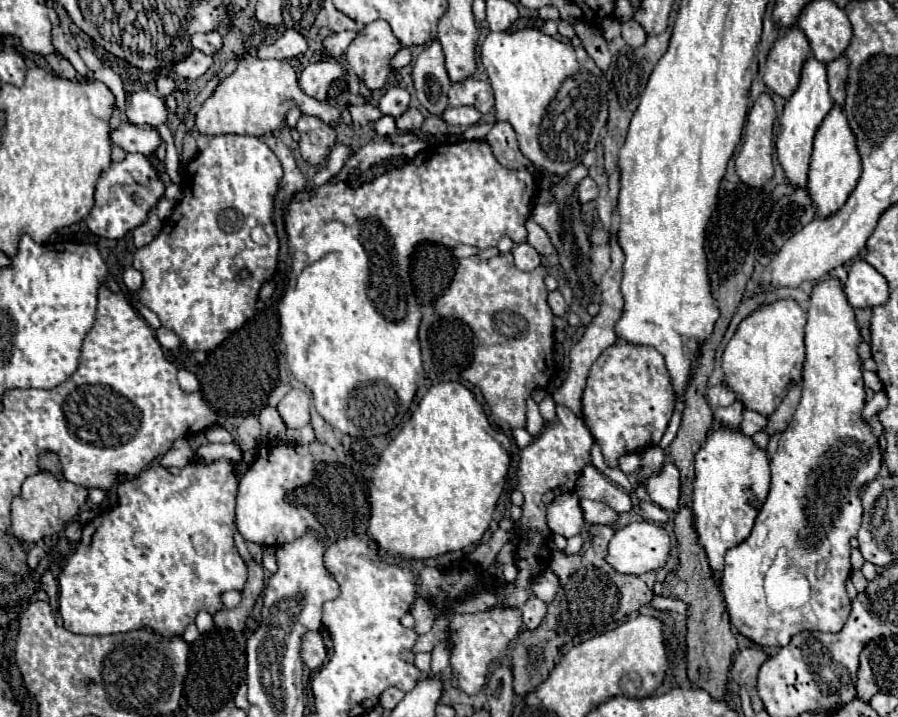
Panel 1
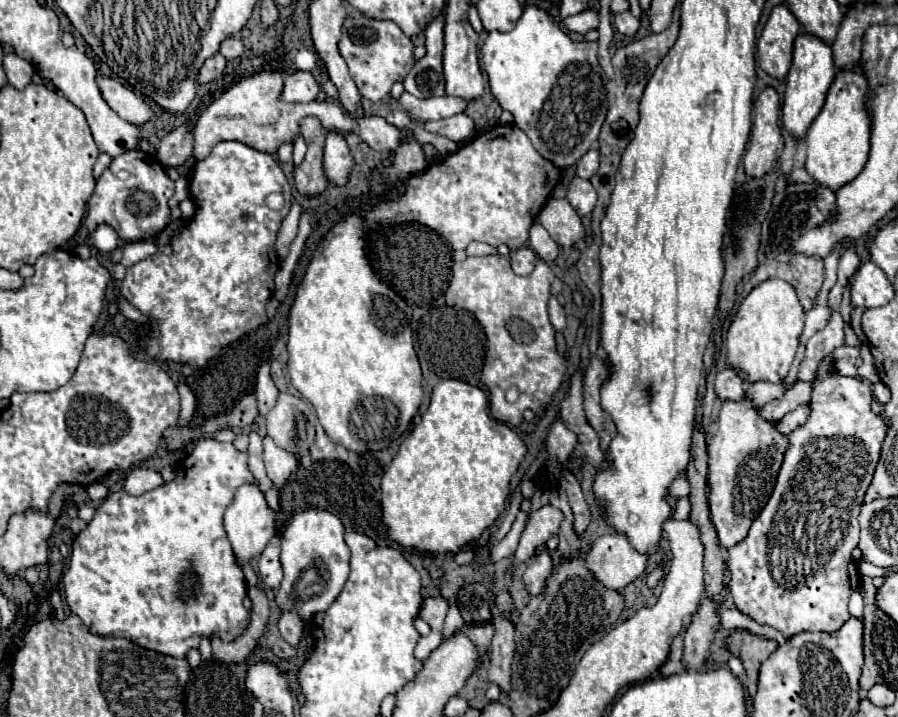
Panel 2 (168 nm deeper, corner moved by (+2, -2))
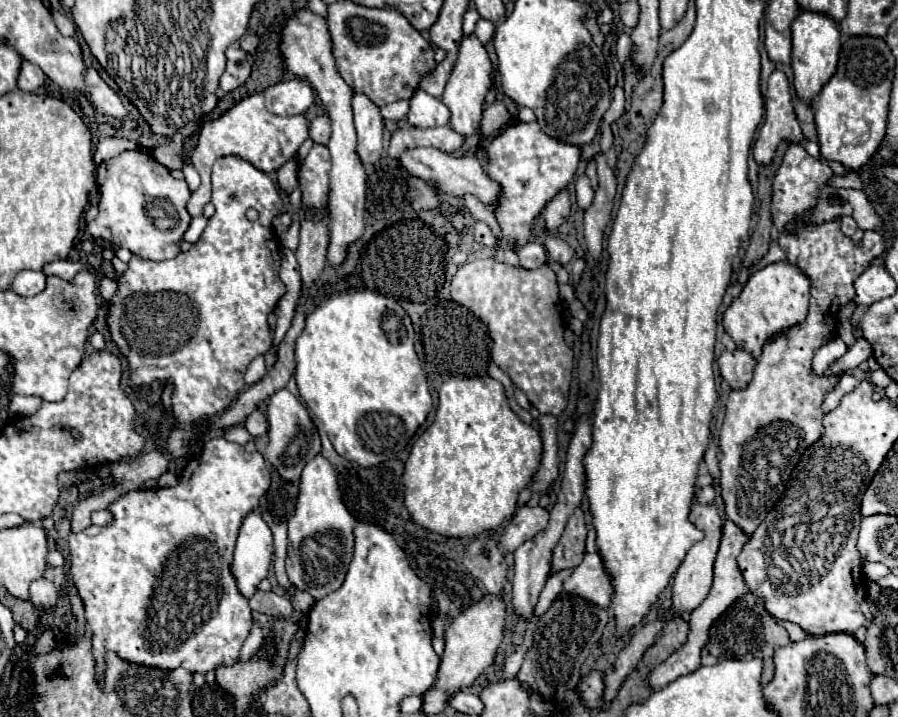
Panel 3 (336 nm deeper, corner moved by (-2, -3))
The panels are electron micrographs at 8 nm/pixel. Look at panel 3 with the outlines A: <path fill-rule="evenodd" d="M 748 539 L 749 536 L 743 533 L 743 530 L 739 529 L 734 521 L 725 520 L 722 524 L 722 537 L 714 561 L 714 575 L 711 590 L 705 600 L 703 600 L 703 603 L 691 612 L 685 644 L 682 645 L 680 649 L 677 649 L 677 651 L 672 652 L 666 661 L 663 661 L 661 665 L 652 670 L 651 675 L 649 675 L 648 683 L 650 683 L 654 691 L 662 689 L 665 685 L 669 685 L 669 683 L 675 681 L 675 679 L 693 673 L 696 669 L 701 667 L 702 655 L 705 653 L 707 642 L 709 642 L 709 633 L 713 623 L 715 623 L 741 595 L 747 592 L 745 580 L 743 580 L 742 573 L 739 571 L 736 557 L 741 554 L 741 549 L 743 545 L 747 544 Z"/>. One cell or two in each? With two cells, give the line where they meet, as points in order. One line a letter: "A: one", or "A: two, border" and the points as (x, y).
A: one

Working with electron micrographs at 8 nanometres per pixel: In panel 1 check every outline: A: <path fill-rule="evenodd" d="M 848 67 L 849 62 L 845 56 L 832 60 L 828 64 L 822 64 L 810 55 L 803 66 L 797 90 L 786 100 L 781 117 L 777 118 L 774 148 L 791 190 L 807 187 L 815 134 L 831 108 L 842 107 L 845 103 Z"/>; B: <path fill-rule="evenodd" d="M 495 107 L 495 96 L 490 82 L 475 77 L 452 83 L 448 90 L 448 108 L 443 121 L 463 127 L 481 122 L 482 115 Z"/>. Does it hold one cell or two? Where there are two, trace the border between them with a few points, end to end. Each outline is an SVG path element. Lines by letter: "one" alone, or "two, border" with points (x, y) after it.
A: two, border (826, 64), (827, 90), (830, 100), (834, 105)
B: two, border (448, 107), (472, 105), (482, 114)

